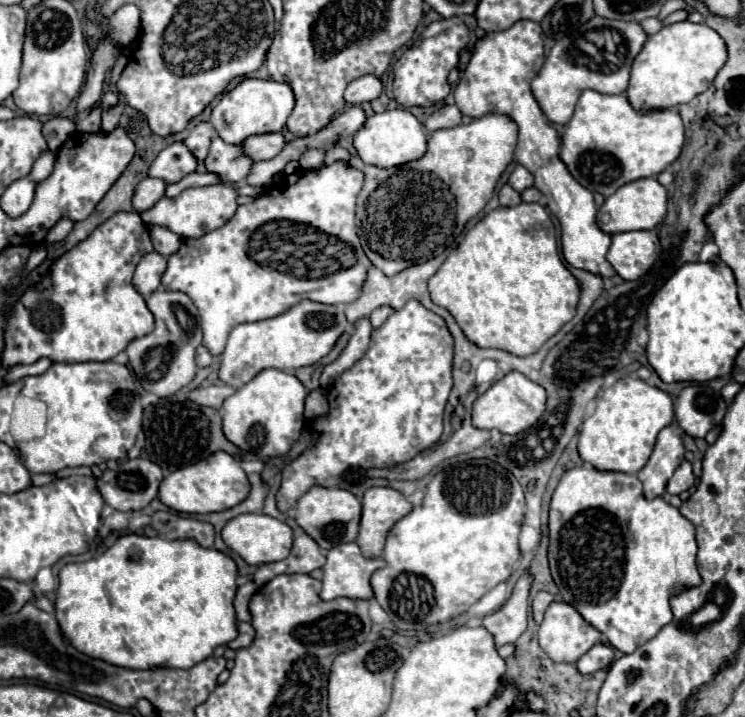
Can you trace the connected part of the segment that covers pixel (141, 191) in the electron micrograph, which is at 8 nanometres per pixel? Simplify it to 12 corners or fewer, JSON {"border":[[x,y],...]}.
{"border":[[143,179],[135,187],[133,209],[143,213],[165,195],[161,179]]}

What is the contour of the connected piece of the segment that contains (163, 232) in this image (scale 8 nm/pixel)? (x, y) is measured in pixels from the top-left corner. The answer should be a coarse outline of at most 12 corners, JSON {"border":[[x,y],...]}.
{"border":[[151,227],[151,241],[159,255],[179,251],[181,237],[167,227]]}

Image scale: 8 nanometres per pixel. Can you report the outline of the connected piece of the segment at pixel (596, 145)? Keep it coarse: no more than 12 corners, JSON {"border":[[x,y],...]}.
{"border":[[583,91],[561,159],[589,191],[655,177],[681,153],[675,109]]}

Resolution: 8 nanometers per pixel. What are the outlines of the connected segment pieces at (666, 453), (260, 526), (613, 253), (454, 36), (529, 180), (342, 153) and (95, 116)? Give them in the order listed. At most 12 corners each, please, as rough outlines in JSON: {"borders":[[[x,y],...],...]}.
{"borders":[[[673,427],[637,473],[647,499],[663,497],[685,447]],[[263,513],[231,519],[221,533],[249,565],[285,559],[291,527]],[[655,231],[613,235],[607,261],[627,281],[657,259]],[[461,17],[431,23],[393,65],[393,97],[433,107],[469,43]],[[521,167],[509,177],[515,191],[523,191],[533,185],[533,175]],[[333,145],[325,151],[325,163],[349,161],[347,149]],[[95,107],[85,119],[77,119],[79,133],[99,133],[101,109]]]}

